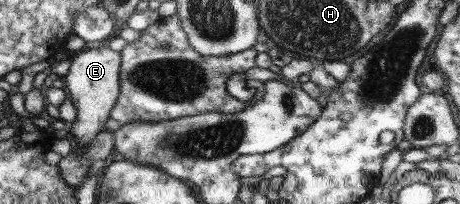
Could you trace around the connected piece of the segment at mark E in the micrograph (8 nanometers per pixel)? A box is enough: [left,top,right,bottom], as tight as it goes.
[61,47,121,160]

